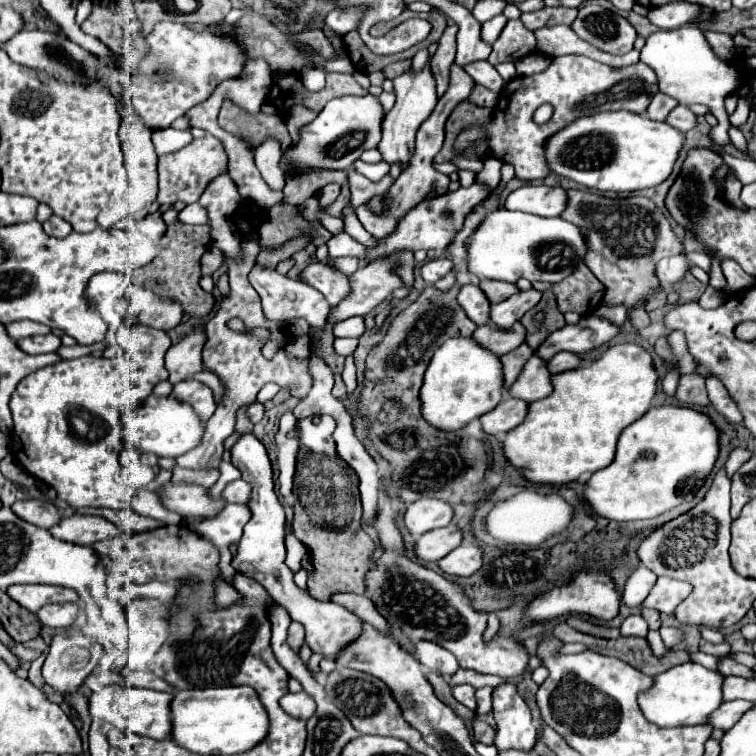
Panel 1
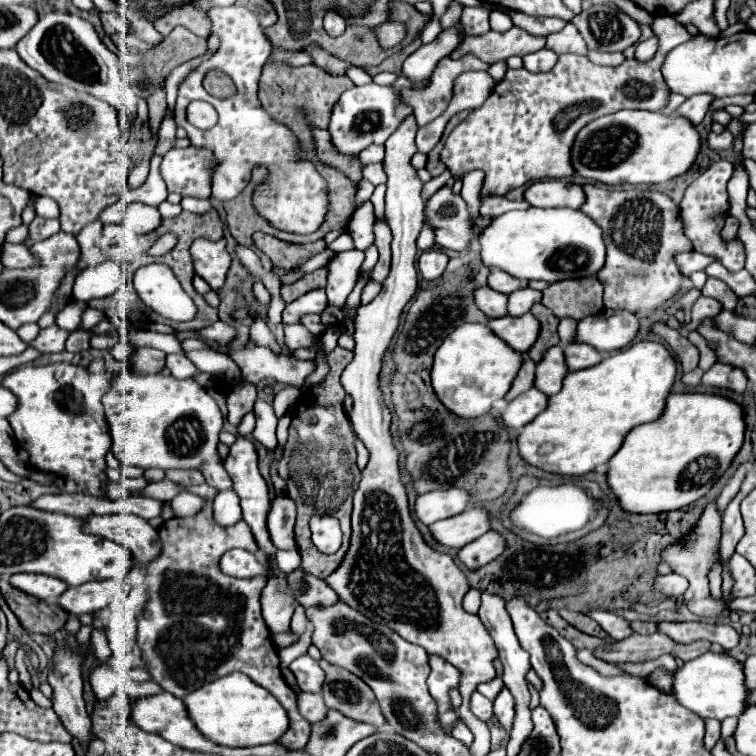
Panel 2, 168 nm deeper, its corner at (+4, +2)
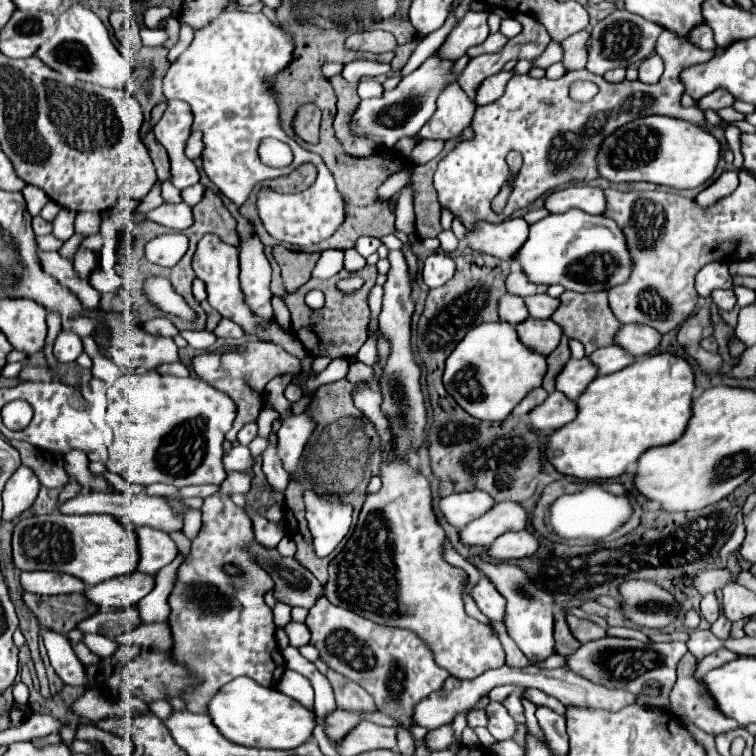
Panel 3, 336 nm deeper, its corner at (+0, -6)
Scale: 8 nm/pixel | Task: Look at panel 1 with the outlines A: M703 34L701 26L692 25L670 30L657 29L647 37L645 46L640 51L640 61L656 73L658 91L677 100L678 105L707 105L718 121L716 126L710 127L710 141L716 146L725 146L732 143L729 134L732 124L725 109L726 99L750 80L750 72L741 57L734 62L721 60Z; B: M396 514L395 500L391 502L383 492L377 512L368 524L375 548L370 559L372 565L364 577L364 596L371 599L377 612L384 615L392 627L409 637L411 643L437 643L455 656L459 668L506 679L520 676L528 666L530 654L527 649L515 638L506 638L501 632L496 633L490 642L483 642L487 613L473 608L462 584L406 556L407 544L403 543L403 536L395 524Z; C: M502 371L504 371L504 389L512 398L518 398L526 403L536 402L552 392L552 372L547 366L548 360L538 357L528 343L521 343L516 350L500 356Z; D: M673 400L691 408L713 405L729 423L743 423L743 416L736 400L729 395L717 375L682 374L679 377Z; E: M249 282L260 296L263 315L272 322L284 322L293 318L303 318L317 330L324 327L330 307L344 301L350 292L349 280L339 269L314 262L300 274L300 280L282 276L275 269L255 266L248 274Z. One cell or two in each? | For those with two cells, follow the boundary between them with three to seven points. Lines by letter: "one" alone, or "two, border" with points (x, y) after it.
A: one
B: one
C: two, border (533, 352), (521, 368), (515, 381), (506, 391)
D: two, border (706, 376), (704, 386), (710, 403)
E: two, border (300, 279), (312, 285), (326, 299), (330, 306)

